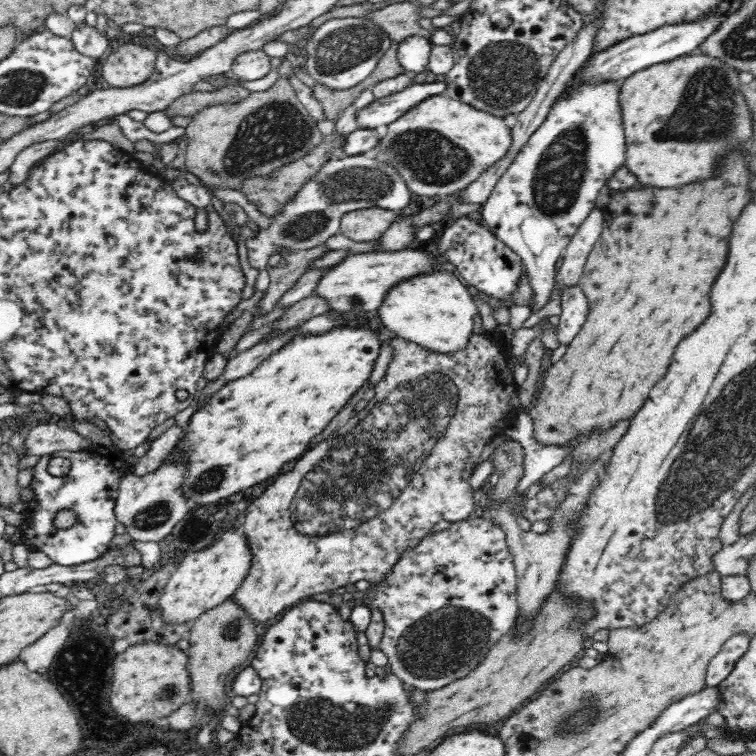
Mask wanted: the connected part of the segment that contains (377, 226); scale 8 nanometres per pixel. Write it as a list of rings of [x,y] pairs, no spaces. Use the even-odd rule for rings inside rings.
[[[366,208],[350,212],[341,219],[339,233],[355,242],[378,241],[396,220],[401,218],[398,211],[384,208]]]

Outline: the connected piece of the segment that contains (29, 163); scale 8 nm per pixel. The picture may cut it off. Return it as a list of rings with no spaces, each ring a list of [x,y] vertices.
[[[50,140],[40,142],[21,150],[9,168],[10,175],[7,181],[14,186],[22,184],[22,182],[28,178],[28,174],[30,174],[32,168],[34,168],[36,164],[40,164],[48,155],[51,155],[53,150],[56,150],[57,144],[62,141],[63,140]]]

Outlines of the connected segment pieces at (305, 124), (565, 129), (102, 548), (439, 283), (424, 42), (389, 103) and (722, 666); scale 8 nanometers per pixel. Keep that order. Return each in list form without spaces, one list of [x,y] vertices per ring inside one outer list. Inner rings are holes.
[[[284,76],[267,90],[251,92],[240,102],[205,106],[189,120],[181,141],[186,143],[185,169],[200,178],[235,242],[241,236],[241,226],[230,220],[224,212],[224,201],[215,196],[214,190],[239,190],[245,177],[269,175],[286,163],[306,156],[323,139],[318,122],[298,101],[294,88]]]
[[[571,79],[569,97],[559,97],[550,107],[544,122],[532,133],[523,148],[514,157],[513,163],[498,179],[492,194],[482,205],[478,219],[493,236],[510,247],[520,258],[528,284],[532,287],[531,312],[542,310],[551,299],[556,277],[556,262],[576,235],[582,222],[595,209],[596,196],[607,185],[610,177],[620,166],[624,166],[626,156],[626,135],[622,124],[620,88],[622,81],[578,81]]]
[[[88,446],[86,450],[78,452],[61,450],[41,456],[33,469],[33,481],[30,488],[34,494],[37,506],[20,516],[18,523],[22,529],[22,537],[18,539],[28,546],[29,550],[40,550],[51,558],[54,563],[74,567],[100,558],[110,548],[115,526],[118,524],[114,507],[119,493],[119,482],[128,473],[128,466],[124,455],[116,450],[102,454],[100,448]],[[55,456],[68,458],[71,468],[66,476],[52,477],[48,473],[48,462]],[[63,508],[74,510],[77,522],[67,529],[54,527],[54,516]]]
[[[445,267],[442,270],[420,274],[411,280],[396,284],[392,290],[388,291],[377,310],[382,324],[394,331],[400,339],[440,354],[450,354],[450,352],[464,350],[469,346],[469,340],[474,335],[474,318],[479,314],[468,289],[458,281],[450,268]]]
[[[418,35],[409,36],[398,42],[397,57],[406,72],[422,72],[427,68],[431,48],[430,40]]]
[[[444,82],[416,83],[358,110],[356,122],[359,122],[360,129],[383,129],[387,124],[404,116],[404,112],[412,110],[416,104],[438,94],[444,95],[446,90],[448,85]]]
[[[736,633],[726,640],[722,648],[713,656],[708,663],[704,683],[707,686],[716,686],[726,680],[726,677],[732,672],[734,665],[739,658],[748,650],[752,634]]]

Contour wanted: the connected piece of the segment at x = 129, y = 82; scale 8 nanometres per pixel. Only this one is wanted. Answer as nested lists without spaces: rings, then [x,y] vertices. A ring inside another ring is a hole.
[[[130,39],[106,58],[102,76],[112,88],[133,87],[152,76],[156,59],[156,52]]]

